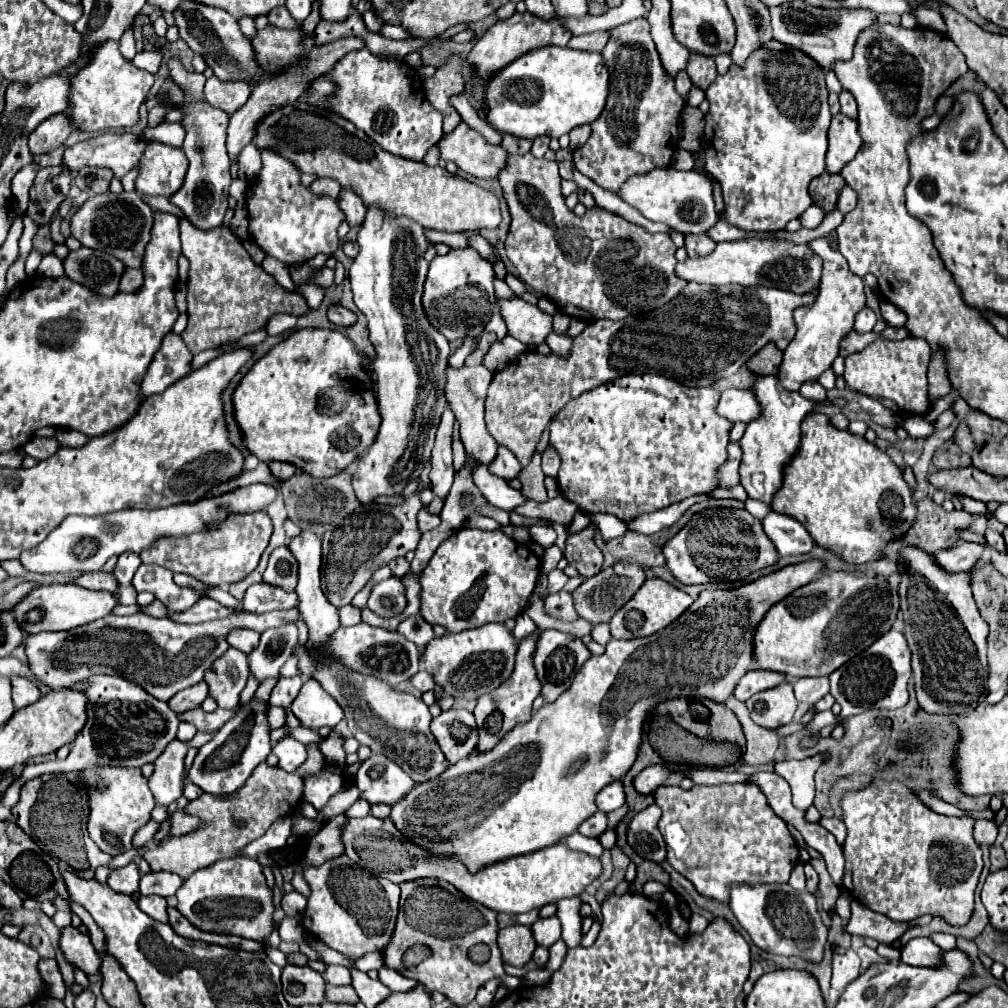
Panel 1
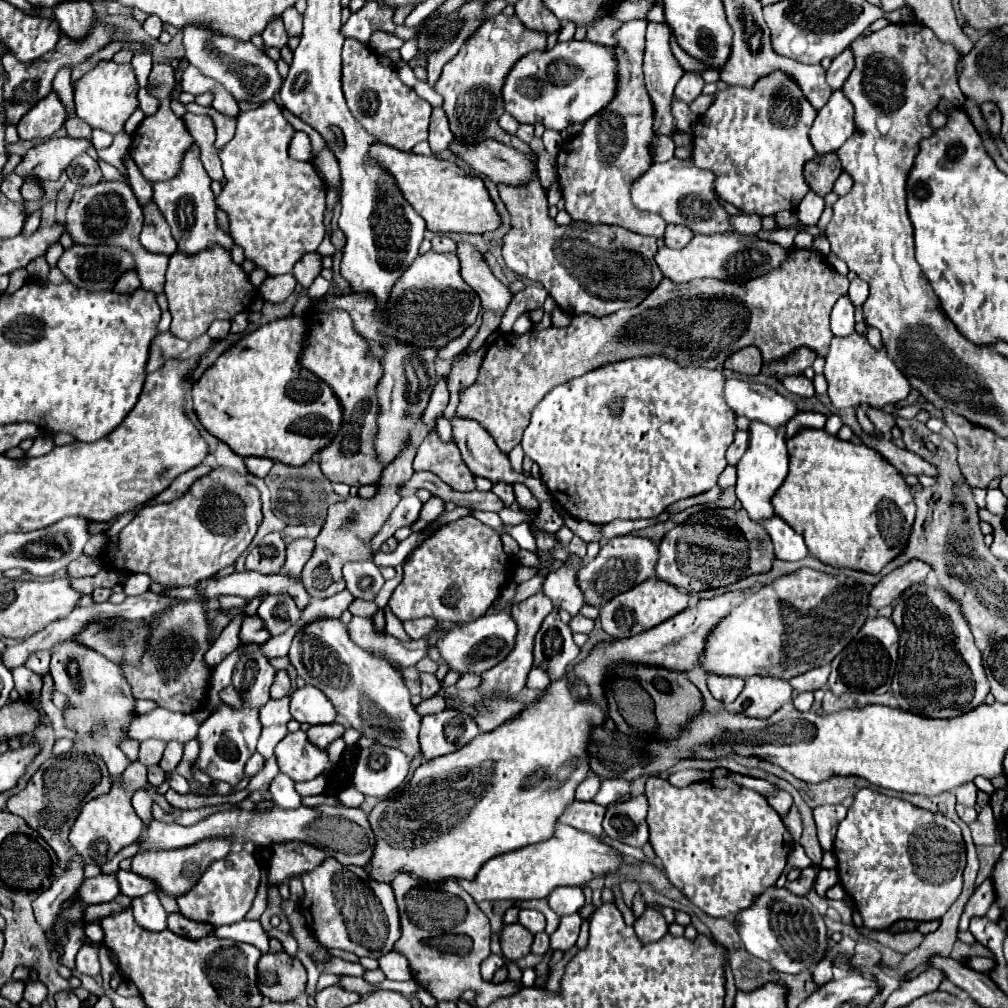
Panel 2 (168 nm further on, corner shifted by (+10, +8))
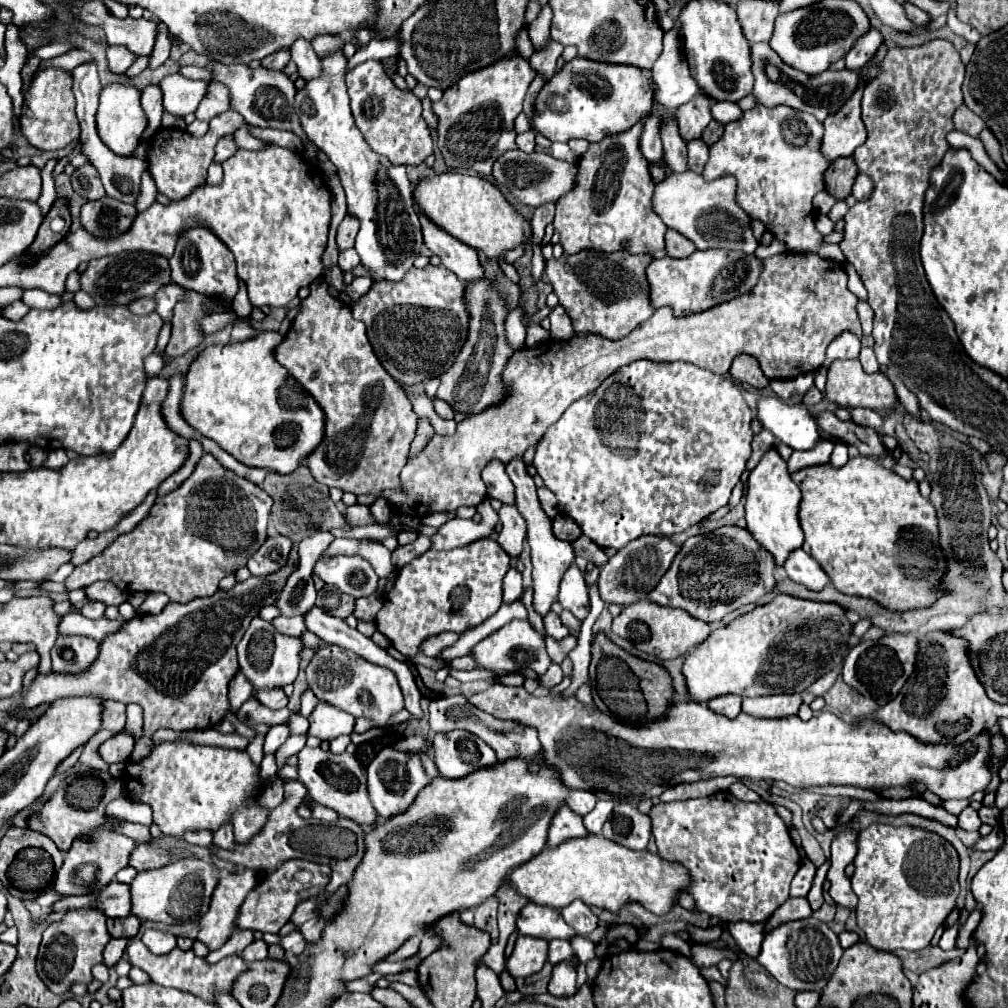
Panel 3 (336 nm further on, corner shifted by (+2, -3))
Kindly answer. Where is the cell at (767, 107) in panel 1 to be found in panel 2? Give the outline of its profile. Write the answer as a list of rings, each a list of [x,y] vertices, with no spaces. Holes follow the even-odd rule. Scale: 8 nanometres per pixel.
[[[774,70],[750,88],[728,86],[714,94],[714,102],[694,126],[692,160],[698,168],[706,168],[716,176],[716,192],[720,198],[734,204],[742,214],[772,216],[778,210],[794,210],[810,190],[802,176],[802,168],[816,154],[808,136],[814,118],[816,110],[794,78],[786,76],[782,70]]]

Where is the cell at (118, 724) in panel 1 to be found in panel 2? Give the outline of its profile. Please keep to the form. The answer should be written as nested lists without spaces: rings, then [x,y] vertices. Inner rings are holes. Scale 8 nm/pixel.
[[[62,642],[54,648],[50,676],[56,690],[66,694],[68,698],[68,706],[64,708],[64,722],[66,728],[76,732],[72,750],[100,758],[112,776],[122,774],[130,762],[120,750],[120,744],[130,738],[128,728],[136,718],[136,698],[122,668],[90,648],[82,648],[74,642]]]

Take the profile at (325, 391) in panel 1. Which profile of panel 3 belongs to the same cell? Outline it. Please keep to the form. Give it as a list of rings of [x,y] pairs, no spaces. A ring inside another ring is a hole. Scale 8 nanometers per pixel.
[[[258,333],[252,339],[226,345],[210,345],[196,355],[186,373],[186,385],[180,403],[184,421],[202,435],[216,441],[224,451],[250,467],[262,467],[286,475],[306,459],[322,441],[322,413],[304,387],[274,359],[274,349],[282,341],[280,333]]]

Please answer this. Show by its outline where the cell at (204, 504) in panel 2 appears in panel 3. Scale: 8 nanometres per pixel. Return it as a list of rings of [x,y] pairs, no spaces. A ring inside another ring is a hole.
[[[204,453],[192,475],[178,489],[156,499],[148,517],[102,553],[78,565],[64,585],[74,591],[108,579],[126,593],[158,591],[178,603],[214,595],[220,579],[244,567],[250,555],[266,541],[270,507],[272,499],[262,487],[238,477],[210,453]]]

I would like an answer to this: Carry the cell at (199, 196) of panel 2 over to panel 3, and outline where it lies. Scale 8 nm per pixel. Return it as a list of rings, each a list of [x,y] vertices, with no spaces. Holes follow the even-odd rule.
[[[194,227],[190,233],[178,239],[178,247],[170,259],[170,267],[172,267],[172,281],[186,291],[196,291],[202,295],[210,297],[214,295],[222,299],[232,299],[238,291],[234,255],[230,255],[230,249],[224,247],[220,239],[214,239],[210,231],[202,231],[200,227]]]

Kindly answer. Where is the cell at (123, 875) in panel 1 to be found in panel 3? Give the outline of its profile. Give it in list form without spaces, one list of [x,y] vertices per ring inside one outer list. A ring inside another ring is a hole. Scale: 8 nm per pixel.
[[[76,909],[68,911],[62,921],[48,925],[44,931],[44,939],[40,943],[40,951],[36,957],[38,977],[52,993],[66,993],[74,983],[90,983],[92,967],[102,963],[102,951],[110,941],[110,933],[106,931],[106,917],[94,909]]]

